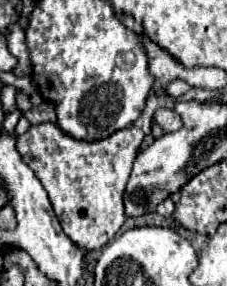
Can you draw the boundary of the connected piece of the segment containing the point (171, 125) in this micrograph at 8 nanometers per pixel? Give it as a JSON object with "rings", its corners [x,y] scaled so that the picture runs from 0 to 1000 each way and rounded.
{"rings":[[[696,381],[696,388],[678,395],[678,416],[687,416],[687,430],[696,430],[731,465],[767,465],[767,458],[784,458],[793,437],[802,437],[793,402],[784,402],[775,388],[758,388],[758,381]]]}

